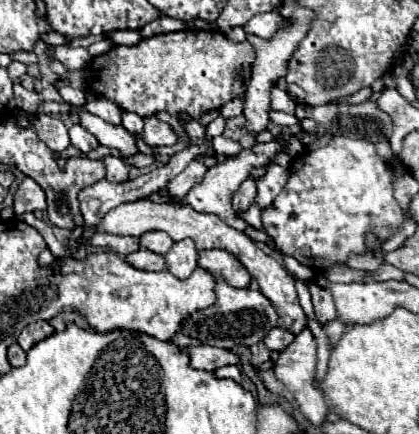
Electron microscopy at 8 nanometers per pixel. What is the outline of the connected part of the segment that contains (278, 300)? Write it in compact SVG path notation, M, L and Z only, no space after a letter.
M139 199L139 201L133 201L133 203L117 205L115 209L111 209L99 221L99 225L95 225L97 233L133 235L133 237L139 237L139 235L143 235L143 231L153 231L153 229L165 231L173 241L181 241L185 237L191 237L195 241L195 245L197 245L197 251L201 251L201 249L225 249L227 253L235 255L241 261L241 265L249 271L249 275L257 279L257 283L261 287L261 293L273 303L273 307L275 307L275 311L279 315L277 325L281 329L291 331L293 335L299 335L305 329L307 319L305 319L305 313L303 313L303 309L299 305L297 291L295 291L295 281L293 281L291 273L275 257L263 253L245 233L241 233L237 229L231 229L217 215L199 213L199 211L195 211L189 205L153 203L151 199Z

